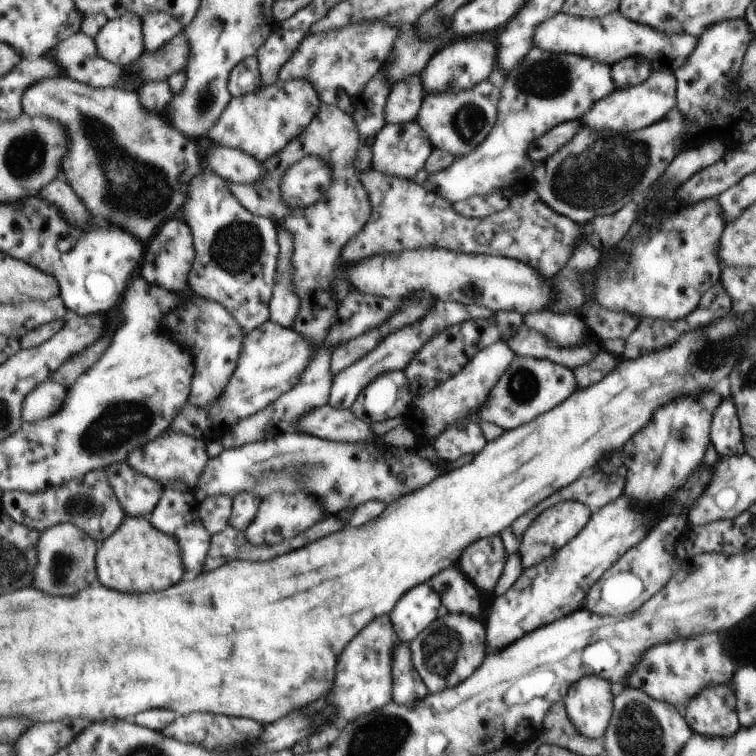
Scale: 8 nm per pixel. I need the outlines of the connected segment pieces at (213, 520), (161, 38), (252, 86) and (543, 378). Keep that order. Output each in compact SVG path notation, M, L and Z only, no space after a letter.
M228 495L211 496L201 503L202 522L214 536L222 532L228 525L232 525L235 498Z
M156 12L143 17L144 34L148 52L158 52L174 41L185 30L184 24L176 15Z
M250 56L232 71L229 87L234 97L256 92L264 86L257 56Z
M512 356L514 360L510 362L508 370L499 378L499 382L492 388L486 404L477 413L480 420L497 424L504 430L530 422L538 414L548 412L550 408L564 402L576 390L576 380L574 380L574 373L570 368L548 359Z

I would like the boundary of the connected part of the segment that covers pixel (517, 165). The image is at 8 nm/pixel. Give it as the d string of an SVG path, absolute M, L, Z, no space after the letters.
M532 47L523 62L508 72L508 76L505 75L500 89L499 113L488 138L484 138L476 150L464 154L447 169L431 173L424 168L411 180L453 204L482 195L499 194L510 198L515 191L531 190L537 181L534 160L528 158L532 142L564 122L579 120L596 102L614 93L616 85L611 68L591 58L552 54Z

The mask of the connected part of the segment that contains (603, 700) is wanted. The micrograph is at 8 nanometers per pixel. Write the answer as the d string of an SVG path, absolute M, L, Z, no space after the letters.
M587 675L586 677L580 678L578 683L574 685L574 688L565 697L564 702L567 707L567 714L580 734L584 734L590 740L603 738L614 716L616 691L616 687L610 681L600 678L599 675Z

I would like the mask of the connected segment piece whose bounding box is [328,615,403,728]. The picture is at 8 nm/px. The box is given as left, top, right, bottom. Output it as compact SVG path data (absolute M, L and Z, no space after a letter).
M390 616L376 618L364 634L356 636L352 642L348 642L348 648L344 648L344 654L340 654L340 666L336 666L336 678L334 678L334 690L330 692L328 701L336 706L337 725L342 728L348 722L356 720L358 716L368 714L372 710L382 708L390 702L390 690L392 690L392 656L398 644L403 642L398 638L396 630L392 628Z

